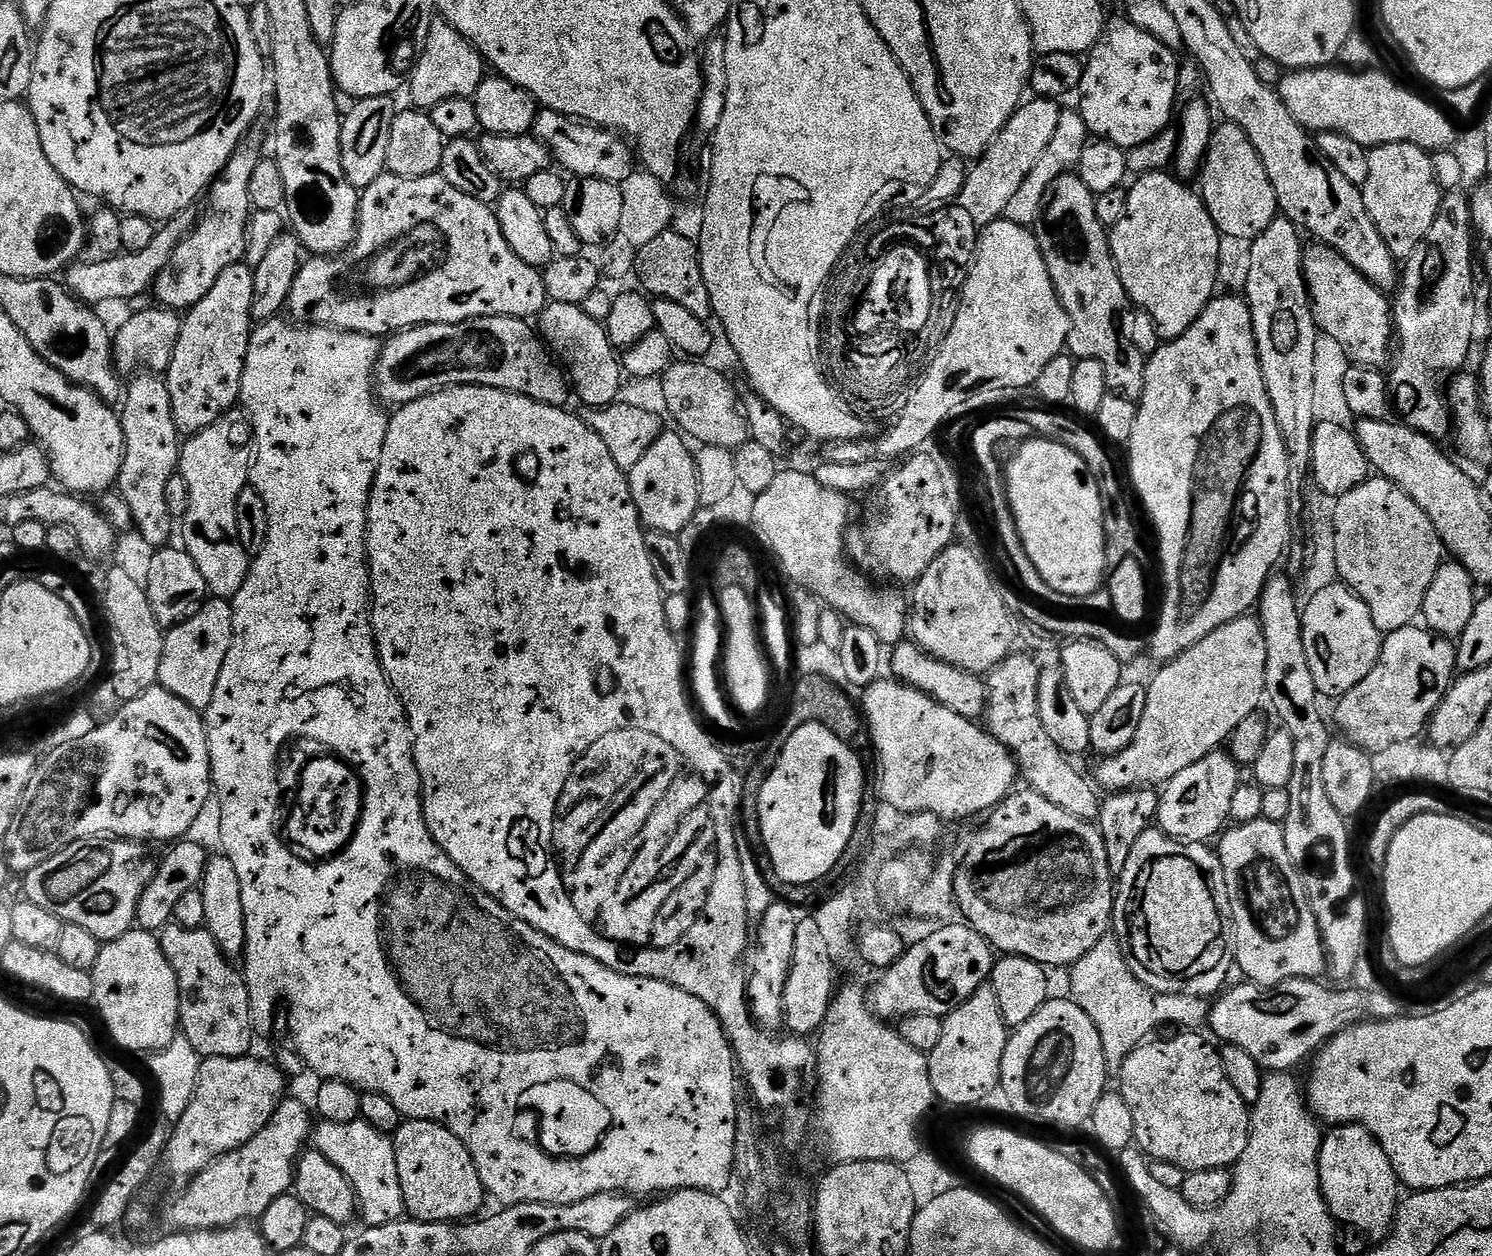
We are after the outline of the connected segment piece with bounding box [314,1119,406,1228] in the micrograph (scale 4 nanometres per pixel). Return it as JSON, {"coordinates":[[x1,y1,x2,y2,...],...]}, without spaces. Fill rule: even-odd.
{"coordinates":[[320,1120,314,1128,314,1148,321,1152,327,1160,334,1162,342,1174,350,1182,350,1186,356,1195,359,1215,364,1216,364,1224,369,1228,389,1224,401,1219,405,1215,404,1199,402,1198,402,1182,398,1182,398,1158,394,1154,392,1136,387,1132,380,1132,374,1126,370,1126,367,1120,355,1120,354,1122,326,1122]]}

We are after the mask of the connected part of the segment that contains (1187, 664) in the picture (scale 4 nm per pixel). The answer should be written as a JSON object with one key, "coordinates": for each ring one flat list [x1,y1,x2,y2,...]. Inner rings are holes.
{"coordinates":[[1245,614,1239,616,1236,620,1226,622,1226,626,1218,626,1218,630,1214,630,1206,638,1202,638,1194,646,1190,646,1181,656,1175,656,1174,659,1167,661,1156,672,1156,677,1152,681,1147,681,1146,687,1146,710,1142,710,1142,722,1138,722,1138,734,1134,734,1134,738,1130,742,1130,746,1126,746,1126,750,1122,750,1113,756,1105,756,1099,762,1096,768,1096,776,1094,780,1097,785,1105,793,1127,792,1130,788,1150,788,1153,786,1163,786,1169,780,1174,778,1174,774,1182,774,1182,770,1186,770,1186,766,1194,766,1194,762,1202,762,1202,758,1206,758,1211,752,1217,751,1231,737,1232,732,1240,725,1245,718,1250,718,1250,714,1254,714,1261,707,1262,701,1265,699,1264,687,1266,686,1266,638,1262,634,1262,626,1259,619,1255,615]]}

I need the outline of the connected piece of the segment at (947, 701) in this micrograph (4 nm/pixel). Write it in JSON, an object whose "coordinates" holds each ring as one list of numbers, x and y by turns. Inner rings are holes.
{"coordinates":[[901,642,891,649,891,675,901,684,909,684,922,694,934,698,946,710,954,710,954,714,962,714,962,718,979,721,986,712,986,684,975,672,967,672,958,666,950,666,926,654,914,642]]}

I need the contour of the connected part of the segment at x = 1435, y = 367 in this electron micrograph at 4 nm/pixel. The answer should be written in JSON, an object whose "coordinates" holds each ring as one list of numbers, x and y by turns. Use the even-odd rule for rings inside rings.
{"coordinates":[[1457,190,1449,192,1443,197,1438,206,1438,214,1434,218,1434,226,1430,226,1430,234,1426,234,1424,243,1417,246,1414,254,1407,257,1405,266,1402,268,1402,275,1398,280,1398,287,1394,293,1394,303,1392,304,1392,322,1394,325,1394,359,1391,361,1390,369,1386,379,1388,381,1388,395,1391,403,1394,405,1394,412,1397,412,1399,419,1407,424,1415,432,1421,432,1423,436,1441,438,1440,436,1449,435,1452,432,1452,409,1448,407,1448,398,1446,395,1446,378,1459,373,1460,368,1468,360,1468,355,1472,352,1472,335,1476,332,1476,300,1472,297,1472,240,1474,241,1474,231,1471,220,1471,202,1463,191]]}

